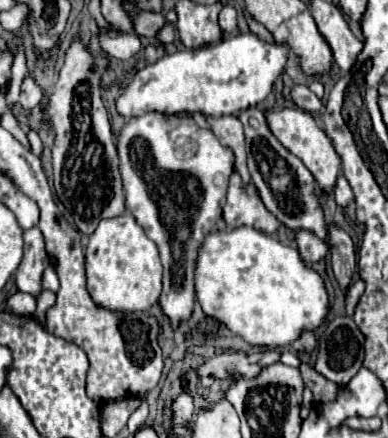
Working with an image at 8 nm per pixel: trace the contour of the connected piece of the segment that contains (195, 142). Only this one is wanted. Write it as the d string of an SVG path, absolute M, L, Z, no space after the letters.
M147 113L143 117L129 119L119 135L117 143L119 151L119 171L123 177L125 189L125 203L137 223L143 227L149 239L153 239L159 247L161 261L163 261L163 293L161 293L161 307L163 313L179 325L181 321L189 319L193 313L195 303L195 289L193 289L193 271L197 261L197 247L201 247L201 239L213 231L217 219L221 217L221 209L225 205L225 193L229 175L233 173L235 155L229 147L221 145L219 139L209 129L197 127L197 123L187 115L159 115Z

